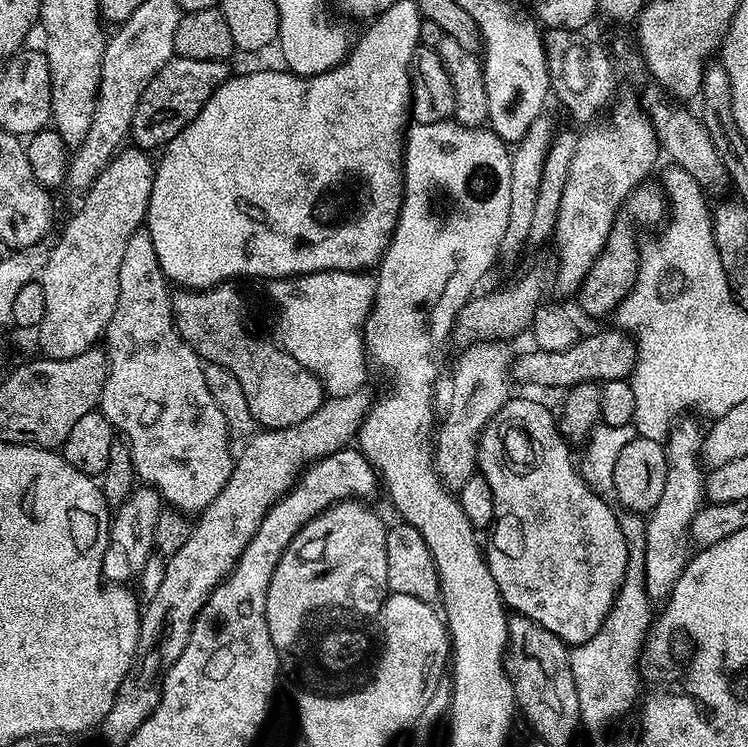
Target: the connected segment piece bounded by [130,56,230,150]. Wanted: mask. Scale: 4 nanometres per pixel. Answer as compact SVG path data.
M181 56L166 61L162 70L158 70L158 74L154 74L154 78L146 86L146 90L138 102L138 110L134 110L130 133L131 143L141 150L163 149L167 146L198 115L204 103L214 94L214 90L221 88L224 81L229 79L228 66L222 60L191 60Z

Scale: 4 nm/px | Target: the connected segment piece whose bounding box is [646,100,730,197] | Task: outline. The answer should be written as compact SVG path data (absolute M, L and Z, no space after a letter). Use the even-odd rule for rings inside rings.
M652 100L646 104L646 115L652 122L652 127L656 130L656 139L660 142L661 153L666 157L669 156L671 163L677 168L686 170L686 174L690 174L698 181L701 189L705 193L723 197L724 191L729 191L730 181L726 174L726 166L722 166L722 158L718 158L718 150L714 146L714 142L710 138L710 134L706 130L703 119L699 115L696 116L692 112L687 112L684 108L674 108L672 105L667 104L664 100Z

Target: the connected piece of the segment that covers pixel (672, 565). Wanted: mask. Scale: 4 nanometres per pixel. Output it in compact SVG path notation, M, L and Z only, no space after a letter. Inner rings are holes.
M689 418L677 419L668 433L666 453L668 456L668 473L666 490L658 498L658 506L647 517L644 533L646 550L644 551L644 585L648 599L652 602L667 601L672 588L684 572L690 559L690 529L696 513L702 508L704 495L705 469L702 467L702 452L706 439L705 429L700 429Z

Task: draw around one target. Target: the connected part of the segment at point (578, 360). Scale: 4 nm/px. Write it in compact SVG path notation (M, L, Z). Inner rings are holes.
M611 330L612 332L596 332L593 336L585 335L576 341L574 346L558 352L542 352L531 350L515 357L510 372L524 384L533 384L536 388L562 388L569 390L580 383L597 383L606 380L628 380L632 371L636 368L636 342L623 330Z

